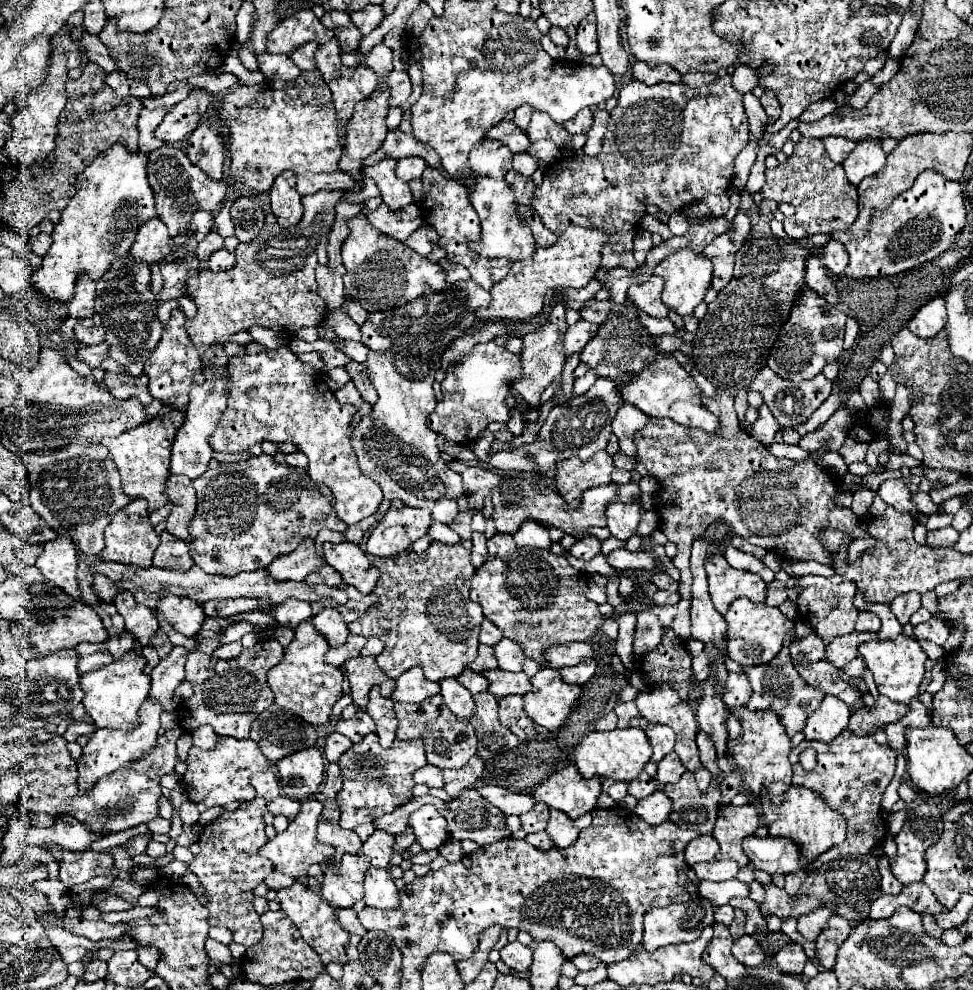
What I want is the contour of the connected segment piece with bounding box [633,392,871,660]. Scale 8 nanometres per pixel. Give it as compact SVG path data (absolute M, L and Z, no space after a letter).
M721 392L717 400L703 398L703 402L721 420L721 430L715 436L695 432L695 428L683 428L669 418L649 418L647 426L635 432L637 458L645 464L647 472L659 480L661 500L656 506L661 518L659 528L669 542L677 544L673 564L681 574L681 600L675 606L653 606L639 612L633 640L635 660L643 658L649 648L657 646L665 630L673 630L681 640L691 638L689 556L695 536L699 538L709 524L723 520L735 534L755 546L775 552L779 558L789 556L791 562L815 560L827 566L833 566L833 554L819 540L823 530L831 528L847 534L849 538L871 538L849 508L835 504L839 482L821 464L817 464L817 458L826 452L823 448L811 452L809 458L799 462L777 458L751 434L739 428L731 394Z

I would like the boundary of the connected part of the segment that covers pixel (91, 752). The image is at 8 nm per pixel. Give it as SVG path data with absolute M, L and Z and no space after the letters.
M145 700L145 704L141 706L141 712L139 712L139 718L137 718L137 726L131 730L131 732L117 732L117 730L97 730L87 746L83 748L83 754L81 758L77 760L77 770L79 770L79 780L77 780L77 788L81 792L89 792L97 782L99 778L119 770L119 768L125 768L129 764L133 764L135 760L147 756L147 752L155 746L157 742L157 730L161 728L159 724L159 714L161 714L161 708L159 704L151 704L149 700Z

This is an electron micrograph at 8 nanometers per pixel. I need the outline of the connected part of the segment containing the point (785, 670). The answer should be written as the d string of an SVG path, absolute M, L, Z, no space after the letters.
M787 634L779 656L775 656L775 660L771 660L771 664L755 666L755 668L745 668L747 678L751 682L751 688L753 688L753 696L749 698L749 702L745 706L751 708L751 710L769 710L769 708L775 710L781 716L787 734L793 736L793 734L797 734L797 732L801 732L805 728L807 718L819 708L821 700L825 698L825 692L823 692L823 688L809 686L795 672L791 656L789 656L789 642L791 642L791 636Z

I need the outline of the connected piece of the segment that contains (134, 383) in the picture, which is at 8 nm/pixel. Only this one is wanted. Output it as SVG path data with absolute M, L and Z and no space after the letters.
M105 372L103 384L109 388L109 392L119 398L119 400L127 400L127 398L137 398L143 406L149 406L155 398L149 394L147 388L147 376L141 374L139 378L129 376L129 374L113 374L113 372Z

